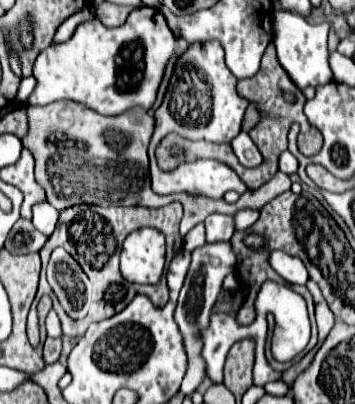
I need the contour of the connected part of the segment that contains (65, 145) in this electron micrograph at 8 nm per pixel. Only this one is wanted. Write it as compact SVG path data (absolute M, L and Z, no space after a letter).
M55 101L43 107L31 107L29 111L29 133L23 145L35 159L35 179L43 187L47 201L63 211L71 205L143 205L143 207L165 207L173 201L183 205L183 218L179 225L181 236L185 236L197 223L203 223L211 213L235 215L239 209L261 209L277 195L291 189L291 179L285 173L277 173L271 181L255 191L245 191L237 203L229 205L225 199L189 197L189 195L157 195L151 189L149 177L149 155L147 147L155 129L155 119L141 107L127 111L117 117L103 117L79 103Z

